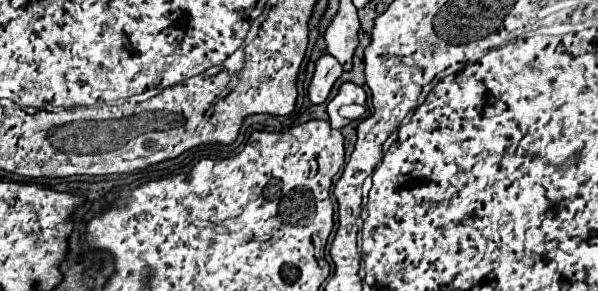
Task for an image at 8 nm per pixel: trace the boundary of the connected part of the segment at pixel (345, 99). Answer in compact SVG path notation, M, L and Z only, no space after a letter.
M343 82L339 86L339 92L337 96L327 104L327 112L329 112L329 122L333 128L343 128L345 124L349 124L347 118L339 116L339 108L343 104L365 104L367 96L365 96L365 90L359 88L357 84L353 82Z

